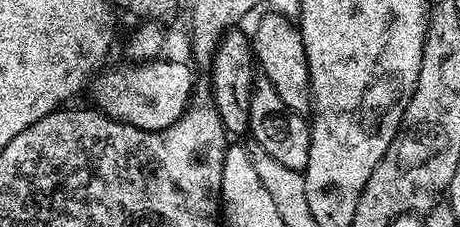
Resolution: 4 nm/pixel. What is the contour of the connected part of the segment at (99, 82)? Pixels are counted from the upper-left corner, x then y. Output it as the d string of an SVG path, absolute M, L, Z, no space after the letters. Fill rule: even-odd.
M143 59L138 63L127 63L131 65L119 65L116 69L105 70L106 68L104 68L102 72L98 74L100 77L97 78L98 76L96 76L94 78L94 81L96 80L95 86L91 89L92 95L95 96L96 102L94 101L94 104L98 106L102 112L106 113L108 117L114 117L117 121L124 121L126 125L135 125L138 129L164 129L165 127L169 127L188 108L189 102L193 97L193 80L191 81L191 69L185 62L163 60L164 59Z

